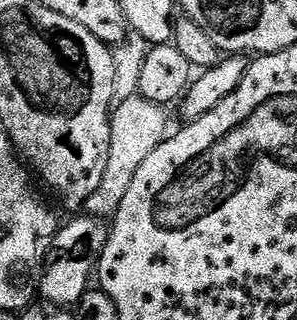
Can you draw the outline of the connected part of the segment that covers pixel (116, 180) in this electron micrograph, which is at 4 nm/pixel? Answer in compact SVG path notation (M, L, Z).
M136 95L121 102L119 108L113 110L110 115L111 149L108 152L107 165L103 170L102 181L95 188L95 192L88 197L84 204L84 211L90 217L110 217L115 214L127 189L134 180L135 173L140 164L163 142L168 135L167 114L168 111L153 101L147 100L141 95Z

